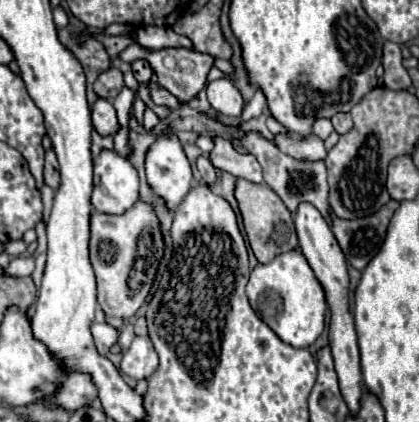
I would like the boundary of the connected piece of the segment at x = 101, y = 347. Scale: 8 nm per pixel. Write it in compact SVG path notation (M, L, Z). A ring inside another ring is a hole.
M93 323L91 325L91 333L93 333L93 339L95 339L95 345L97 345L97 351L101 355L107 355L111 345L117 343L117 329L111 327L109 323Z

